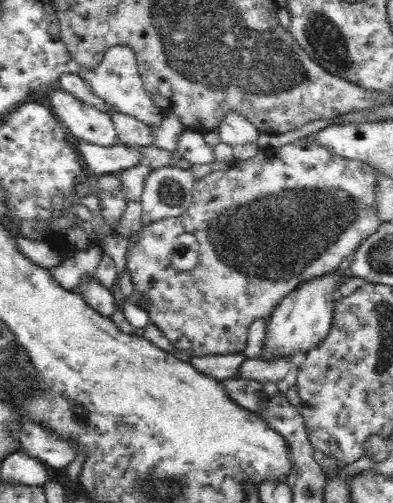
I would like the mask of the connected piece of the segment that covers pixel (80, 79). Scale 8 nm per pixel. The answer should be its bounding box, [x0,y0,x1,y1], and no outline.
[58,70,118,117]

